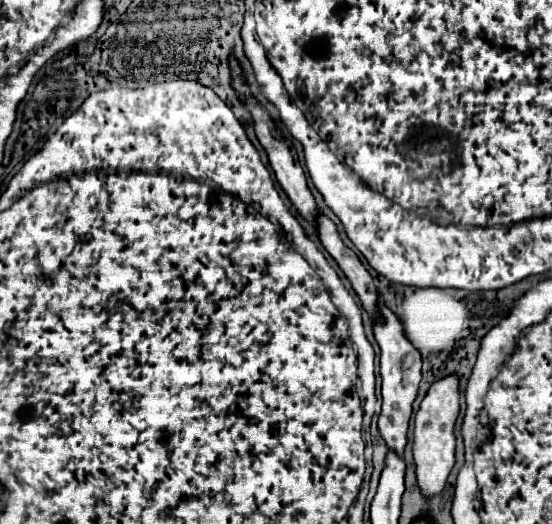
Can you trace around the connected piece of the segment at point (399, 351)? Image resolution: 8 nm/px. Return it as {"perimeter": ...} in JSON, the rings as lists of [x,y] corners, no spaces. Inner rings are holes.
{"perimeter":[[[380,298],[380,314],[384,316],[384,324],[374,326],[374,336],[376,336],[376,342],[382,352],[380,354],[380,374],[382,374],[382,398],[384,398],[382,412],[378,418],[378,430],[380,430],[380,436],[386,440],[388,448],[392,452],[396,452],[398,456],[404,456],[404,450],[408,444],[408,424],[410,424],[410,416],[412,416],[412,402],[416,400],[418,386],[420,386],[420,354],[418,354],[418,350],[414,350],[414,346],[410,346],[410,342],[406,342],[406,336],[402,334],[402,324],[384,306],[382,298]],[[408,356],[414,360],[410,366],[404,364],[404,360]]]}

